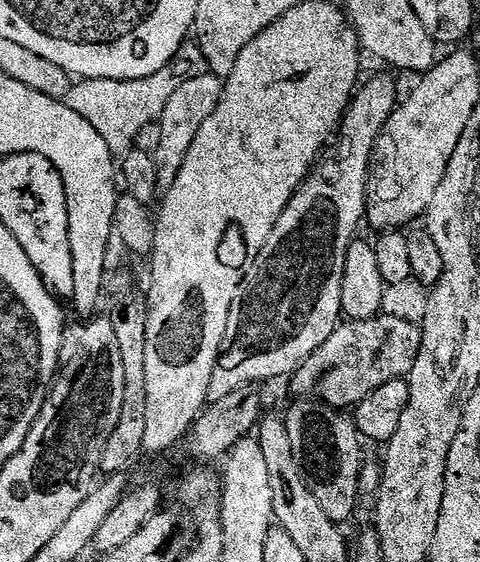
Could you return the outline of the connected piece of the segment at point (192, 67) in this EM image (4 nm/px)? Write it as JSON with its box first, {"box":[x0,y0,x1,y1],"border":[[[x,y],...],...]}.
{"box":[66,40,209,160],"border":[[[186,40],[170,62],[152,76],[138,80],[86,78],[70,87],[66,101],[78,116],[82,116],[82,120],[87,120],[98,131],[102,140],[106,140],[113,159],[123,160],[137,144],[143,129],[159,123],[166,104],[170,104],[170,96],[174,96],[186,80],[194,80],[194,76],[206,73],[209,73],[208,61],[202,48],[195,41]]]}

